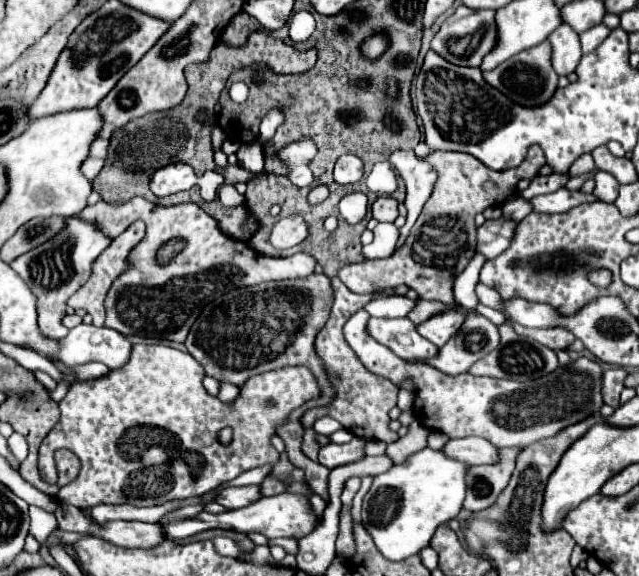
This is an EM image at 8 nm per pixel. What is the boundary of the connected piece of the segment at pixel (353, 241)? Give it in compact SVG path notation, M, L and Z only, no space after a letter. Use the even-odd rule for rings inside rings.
M322 202L322 204L320 204L320 210L316 210L316 218L304 218L304 220L306 220L306 224L308 224L308 238L306 238L306 240L302 240L298 246L294 246L294 250L296 250L296 252L306 252L306 254L314 256L314 258L316 258L316 262L320 262L320 264L322 264L324 274L326 274L328 278L336 278L336 276L338 276L338 270L340 270L342 266L346 266L346 264L364 262L364 260L366 260L366 258L364 258L364 254L362 254L360 234L366 230L366 224L368 224L368 220L370 220L370 214L362 220L362 224L350 226L346 220L342 220L342 216L340 216L340 212L338 212L338 206L324 206L324 202ZM330 214L338 216L338 220L340 220L338 230L336 230L336 232L332 232L332 234L330 234L330 232L326 232L326 230L322 228L324 218L326 218L326 216L330 216Z

